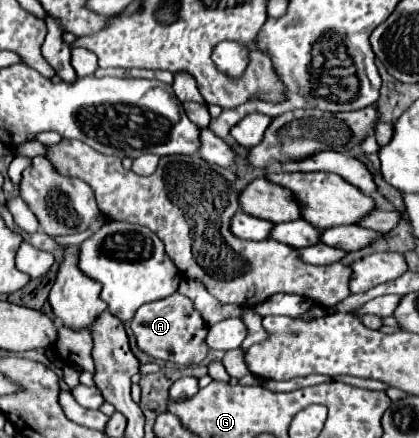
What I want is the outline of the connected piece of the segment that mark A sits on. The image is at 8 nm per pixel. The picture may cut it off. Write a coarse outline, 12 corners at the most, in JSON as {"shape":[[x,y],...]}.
{"shape":[[179,292],[143,304],[139,348],[161,362],[201,364],[207,324]]}

